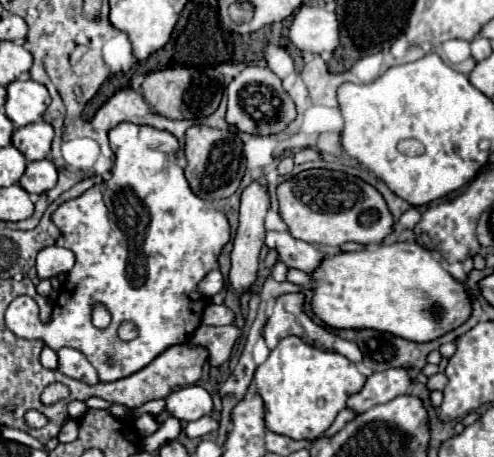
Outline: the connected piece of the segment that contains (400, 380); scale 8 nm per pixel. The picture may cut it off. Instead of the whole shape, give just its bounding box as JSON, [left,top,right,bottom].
[346,368,412,414]

